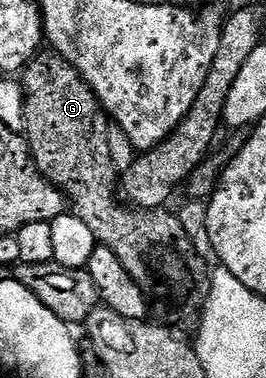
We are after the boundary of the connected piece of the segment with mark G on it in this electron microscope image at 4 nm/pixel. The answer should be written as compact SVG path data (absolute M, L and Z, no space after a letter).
M38 56L34 58L23 71L23 89L25 91L25 128L23 137L29 144L29 150L33 153L33 159L39 168L39 172L52 186L57 187L57 189L65 195L72 213L76 214L79 220L83 220L83 224L87 224L87 228L91 228L91 232L95 232L95 240L97 243L111 248L111 252L115 252L115 256L119 256L119 264L123 264L123 268L127 268L127 276L131 276L131 280L135 280L135 284L139 284L139 288L145 293L145 297L152 303L151 314L158 323L164 324L170 328L189 326L192 322L194 325L194 323L200 319L205 309L205 302L209 299L209 279L211 277L211 270L210 267L205 267L205 265L207 265L206 259L201 258L199 252L195 252L195 244L191 244L191 240L187 240L187 232L183 232L183 224L176 213L165 214L169 212L162 212L161 210L139 210L123 204L122 199L119 197L119 172L111 160L111 144L109 143L111 119L109 115L106 114L105 109L101 107L101 101L97 99L93 89L85 83L83 76L72 64L56 56L48 57L49 58Z

